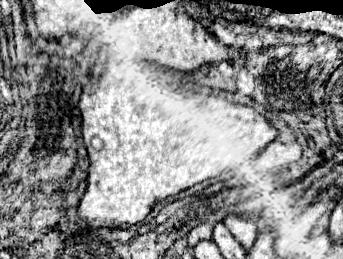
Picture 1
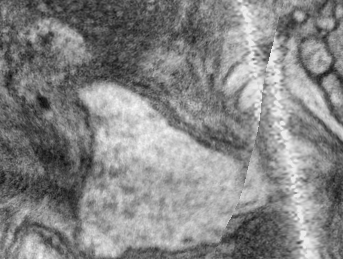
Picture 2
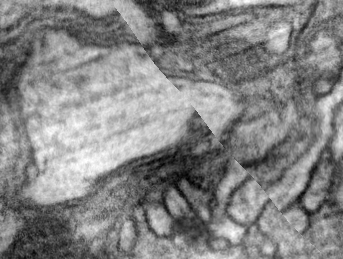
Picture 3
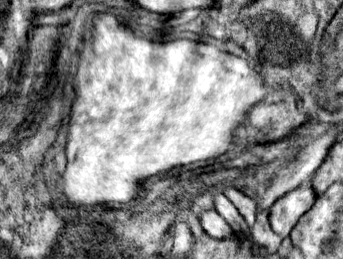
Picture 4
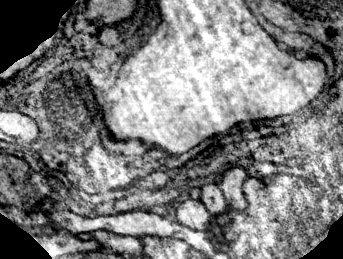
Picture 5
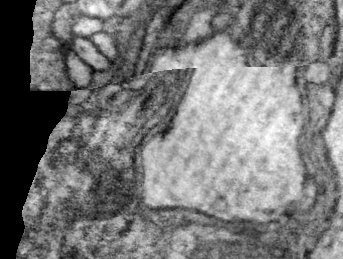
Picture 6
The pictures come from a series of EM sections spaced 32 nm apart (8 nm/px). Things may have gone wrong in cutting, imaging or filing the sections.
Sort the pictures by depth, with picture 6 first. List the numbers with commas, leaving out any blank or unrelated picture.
6, 1, 4, 3, 2, 5

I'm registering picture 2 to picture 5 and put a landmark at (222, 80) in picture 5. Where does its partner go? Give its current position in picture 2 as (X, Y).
(146, 163)

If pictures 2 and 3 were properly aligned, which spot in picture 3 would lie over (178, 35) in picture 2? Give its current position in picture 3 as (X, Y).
(89, 254)

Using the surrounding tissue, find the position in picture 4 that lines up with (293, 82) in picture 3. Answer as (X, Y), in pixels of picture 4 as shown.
(312, 78)

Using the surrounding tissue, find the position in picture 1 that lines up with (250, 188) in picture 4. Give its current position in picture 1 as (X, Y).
(250, 210)

